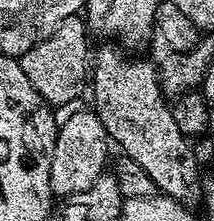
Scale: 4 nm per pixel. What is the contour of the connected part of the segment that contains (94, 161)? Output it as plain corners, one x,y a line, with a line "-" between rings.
89,108
74,113
66,122
58,125
58,134
52,147
52,167
50,168
50,192
55,198
69,199
80,191
88,191
96,179
104,176
108,158
111,156
112,142
106,136
106,129
100,119

